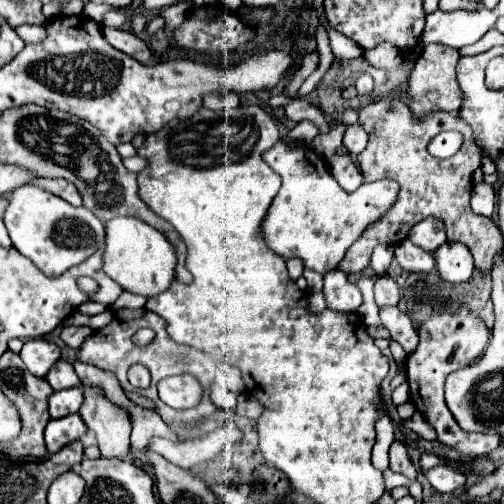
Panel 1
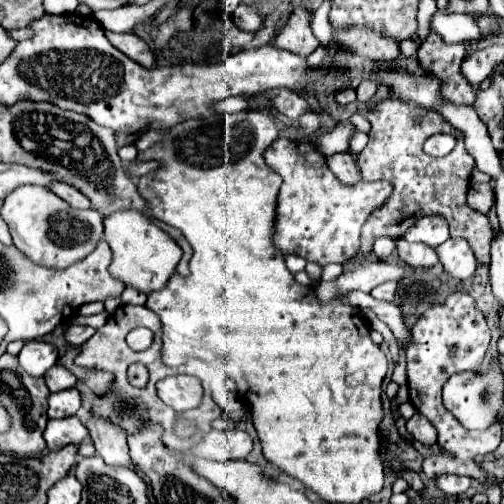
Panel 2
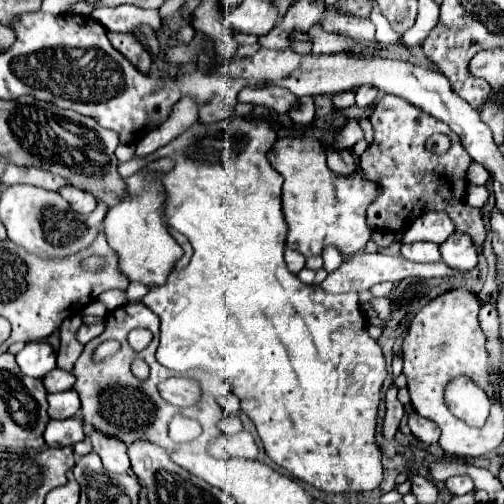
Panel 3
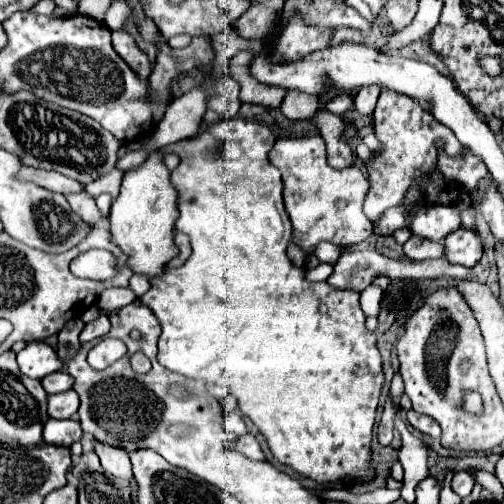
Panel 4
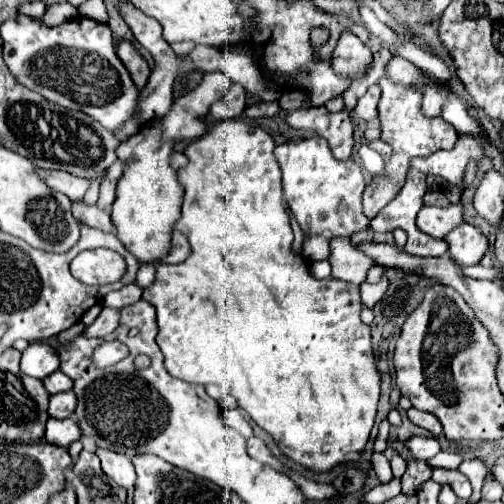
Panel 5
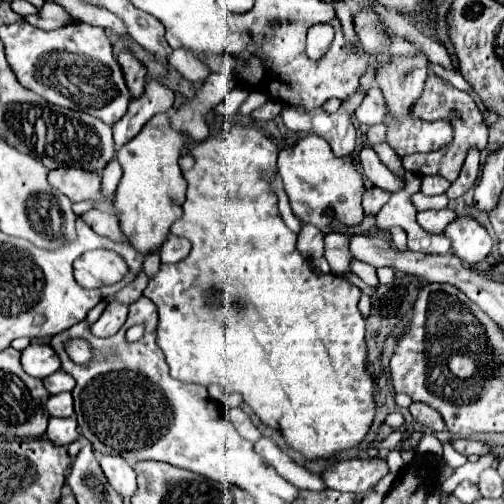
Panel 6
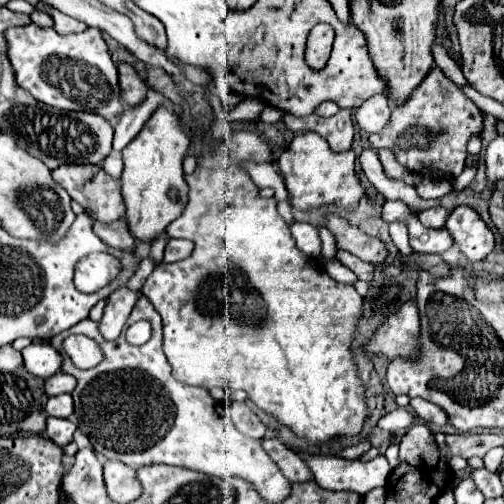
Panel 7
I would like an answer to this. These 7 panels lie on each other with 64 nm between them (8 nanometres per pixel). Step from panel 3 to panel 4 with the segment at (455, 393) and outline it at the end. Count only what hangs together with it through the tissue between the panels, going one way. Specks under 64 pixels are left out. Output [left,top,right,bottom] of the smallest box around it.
[462,392,482,414]

